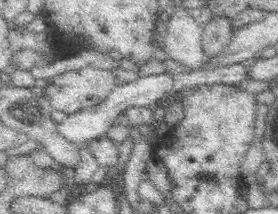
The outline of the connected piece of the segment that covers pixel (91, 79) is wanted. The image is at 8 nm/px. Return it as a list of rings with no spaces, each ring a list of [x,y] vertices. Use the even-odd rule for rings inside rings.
[[[92,65],[81,66],[79,69],[65,71],[51,77],[40,93],[49,101],[49,105],[53,110],[69,115],[103,102],[109,96],[111,90],[119,83],[116,76],[116,68],[107,70],[98,69]]]

